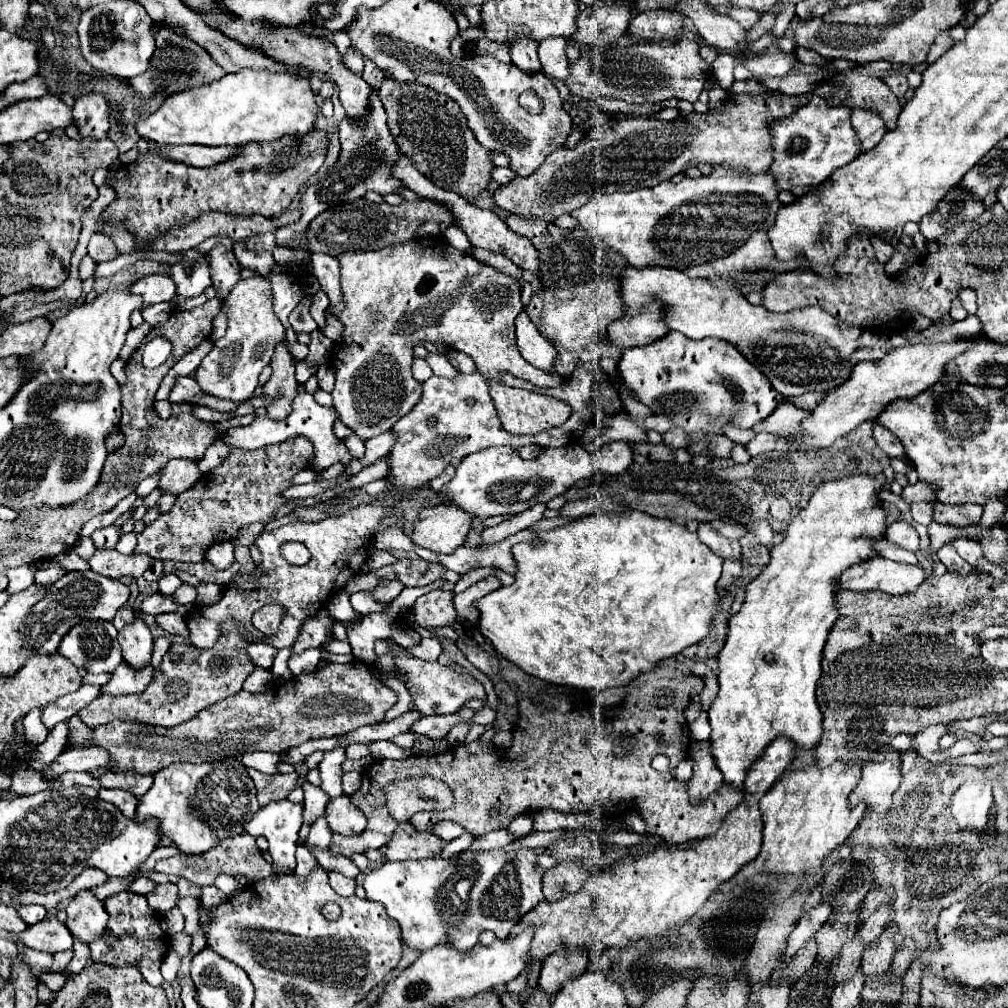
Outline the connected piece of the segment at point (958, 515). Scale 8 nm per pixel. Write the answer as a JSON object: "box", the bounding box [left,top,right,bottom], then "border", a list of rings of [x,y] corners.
{"box":[932,501,982,527],"border":[[[934,501],[932,519],[936,523],[948,523],[948,525],[954,525],[954,527],[968,527],[968,525],[978,525],[980,517],[982,517],[982,507],[944,505],[940,501]]]}

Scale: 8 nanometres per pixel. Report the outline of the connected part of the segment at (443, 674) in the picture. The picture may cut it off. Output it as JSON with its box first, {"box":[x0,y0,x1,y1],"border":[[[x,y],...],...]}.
{"box":[392,647,484,715],"border":[[[394,647],[392,657],[396,659],[396,665],[408,675],[406,679],[406,689],[412,695],[412,705],[416,711],[420,711],[422,715],[450,715],[456,713],[466,701],[470,699],[484,699],[484,687],[482,683],[478,683],[476,679],[472,679],[468,675],[466,669],[460,669],[460,673],[448,669],[442,663],[430,663],[430,661],[422,661],[422,659],[414,659],[406,653],[404,647]]]}

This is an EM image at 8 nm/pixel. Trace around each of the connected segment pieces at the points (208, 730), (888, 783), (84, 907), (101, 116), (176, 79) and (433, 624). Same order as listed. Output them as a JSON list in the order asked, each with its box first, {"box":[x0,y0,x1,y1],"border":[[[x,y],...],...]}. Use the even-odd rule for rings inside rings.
[{"box":[82,661,398,775],"border":[[[350,661],[346,665],[328,663],[324,669],[316,671],[314,675],[300,675],[292,681],[268,689],[266,693],[248,693],[240,691],[234,697],[228,697],[224,701],[214,703],[212,707],[200,711],[196,717],[192,717],[186,723],[174,725],[174,727],[156,727],[156,725],[144,725],[144,723],[126,723],[126,721],[110,721],[100,727],[98,735],[92,735],[82,747],[102,747],[110,755],[110,767],[108,771],[124,773],[134,771],[140,775],[154,775],[156,771],[172,765],[172,763],[206,763],[206,761],[218,761],[224,757],[238,757],[248,751],[270,751],[270,753],[284,753],[290,747],[298,747],[304,741],[320,739],[320,737],[334,737],[344,735],[348,731],[356,731],[364,725],[380,723],[390,707],[394,707],[398,701],[398,695],[384,685],[372,669],[364,661]]]},{"box":[850,753,900,811],"border":[[[890,753],[890,759],[884,763],[866,763],[862,767],[862,779],[850,795],[850,803],[864,803],[866,811],[878,805],[888,807],[892,801],[892,793],[898,789],[900,781],[900,753]]]},{"box":[64,891,108,945],"border":[[[80,891],[66,907],[66,913],[68,919],[64,925],[70,929],[72,937],[86,945],[98,939],[102,931],[106,931],[108,913],[104,909],[104,903],[98,901],[90,891]]]},{"box":[72,93,108,139],"border":[[[90,93],[76,99],[72,107],[74,125],[82,137],[106,139],[108,137],[108,105],[100,93]]]},{"box":[130,31,226,99],"border":[[[160,31],[156,35],[156,51],[150,57],[150,67],[146,69],[146,73],[142,73],[138,79],[134,77],[130,83],[134,85],[134,89],[144,99],[152,99],[162,89],[166,89],[168,95],[182,93],[182,91],[190,91],[194,87],[206,85],[210,81],[216,81],[216,79],[220,79],[224,75],[226,75],[226,71],[222,67],[218,67],[218,63],[214,63],[214,59],[206,53],[206,49],[196,45],[192,39],[180,37],[180,35],[172,33],[172,31]],[[194,73],[202,73],[202,79],[186,79],[186,77],[190,77]]]},{"box":[410,589,456,629],"border":[[[446,589],[430,591],[416,599],[410,613],[414,615],[414,621],[424,629],[438,629],[452,625],[456,621],[456,609],[452,603],[454,593]]]}]

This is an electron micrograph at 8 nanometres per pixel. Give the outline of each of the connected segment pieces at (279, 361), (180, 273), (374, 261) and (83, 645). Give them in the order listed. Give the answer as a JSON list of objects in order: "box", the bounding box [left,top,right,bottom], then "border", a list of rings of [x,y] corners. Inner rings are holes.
[{"box":[263,343,298,419],"border":[[[278,343],[270,361],[272,374],[263,386],[263,396],[272,399],[266,407],[270,419],[284,419],[292,411],[292,399],[298,393],[298,381],[294,379],[294,359],[284,343]]]},{"box":[168,249,212,297],"border":[[[196,249],[186,251],[182,261],[168,265],[168,275],[172,275],[178,295],[182,297],[198,297],[212,285],[208,257],[200,255]]]},{"box":[326,237,570,441],"border":[[[444,237],[412,239],[410,243],[396,243],[396,245],[390,245],[390,247],[380,249],[380,251],[344,253],[344,255],[338,257],[338,259],[340,259],[342,301],[340,301],[338,305],[328,305],[328,307],[326,307],[326,315],[332,313],[332,315],[342,323],[342,339],[340,339],[340,341],[332,347],[332,351],[330,351],[330,367],[332,367],[334,373],[336,373],[336,387],[334,387],[334,391],[332,391],[332,399],[334,399],[334,409],[338,411],[340,421],[342,421],[348,429],[352,429],[360,439],[366,441],[366,439],[370,439],[370,437],[376,437],[376,435],[380,435],[380,433],[392,429],[392,425],[394,425],[400,417],[404,417],[408,411],[412,411],[412,407],[420,401],[420,397],[422,397],[422,385],[418,385],[418,381],[412,377],[410,365],[412,365],[412,359],[414,359],[412,349],[414,349],[416,345],[422,345],[424,341],[430,341],[430,343],[444,343],[444,345],[448,345],[450,349],[462,351],[462,353],[466,353],[468,357],[474,359],[478,371],[480,371],[482,375],[486,375],[486,379],[490,381],[490,395],[492,395],[492,401],[494,401],[496,411],[498,411],[498,415],[500,415],[502,427],[508,429],[508,431],[512,431],[514,435],[532,435],[532,433],[540,433],[540,431],[544,431],[544,429],[562,425],[562,423],[570,417],[570,407],[564,405],[560,399],[554,399],[554,397],[548,397],[548,395],[538,395],[538,393],[528,393],[528,391],[522,391],[522,389],[506,389],[506,385],[500,385],[498,375],[502,375],[502,373],[512,373],[514,377],[520,377],[520,379],[524,379],[524,381],[530,381],[530,383],[534,383],[536,387],[558,387],[558,385],[562,383],[562,377],[560,377],[560,375],[550,375],[550,373],[546,373],[546,371],[540,371],[540,369],[532,367],[530,363],[526,363],[526,361],[522,359],[522,355],[520,355],[520,351],[518,351],[516,335],[514,335],[514,319],[516,319],[516,315],[522,311],[522,301],[520,301],[520,285],[518,285],[512,277],[500,273],[500,271],[494,269],[494,267],[488,267],[486,263],[476,261],[474,257],[470,257],[470,255],[464,253],[464,251],[454,249]]]},{"box":[58,621,122,673],"border":[[[86,621],[70,629],[70,633],[62,639],[58,653],[70,659],[78,669],[86,669],[88,673],[108,673],[108,671],[114,671],[118,663],[122,663],[122,653],[116,637],[118,637],[118,631],[110,621]]]}]

